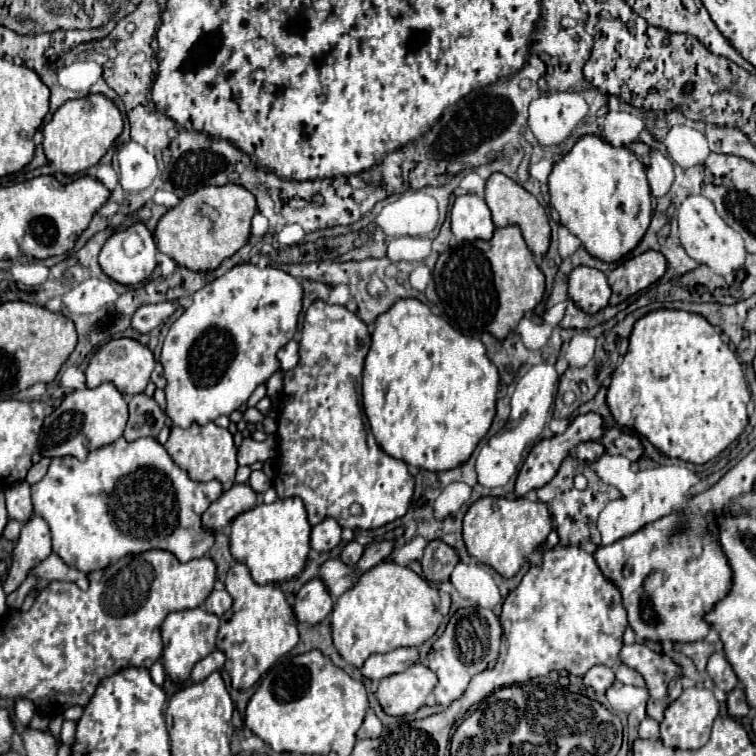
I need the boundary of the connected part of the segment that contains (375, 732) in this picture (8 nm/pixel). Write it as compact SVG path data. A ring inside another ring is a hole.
M368 709L366 717L364 717L364 723L362 723L362 727L358 729L356 737L358 737L358 739L366 739L366 737L374 739L374 737L378 737L380 733L382 733L382 723L380 723L380 719L374 715L374 711Z

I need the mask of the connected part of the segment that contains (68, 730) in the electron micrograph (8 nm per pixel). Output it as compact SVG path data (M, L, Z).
M64 721L64 725L62 725L62 743L64 745L68 745L68 747L72 747L74 745L74 741L76 741L76 723L74 721Z

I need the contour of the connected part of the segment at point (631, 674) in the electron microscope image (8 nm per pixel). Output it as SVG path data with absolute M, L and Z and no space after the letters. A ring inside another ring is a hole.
M620 663L620 665L618 665L618 669L616 669L614 673L616 673L616 679L618 679L620 683L624 683L624 685L644 687L644 679L642 679L642 675L638 675L638 671L634 671L634 669L626 667L624 663Z

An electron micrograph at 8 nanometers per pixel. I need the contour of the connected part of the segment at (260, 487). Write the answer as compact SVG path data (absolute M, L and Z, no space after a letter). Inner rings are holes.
M254 471L252 475L250 475L250 481L248 481L248 485L256 491L256 493L266 493L268 489L270 489L270 479L262 473L262 471Z

